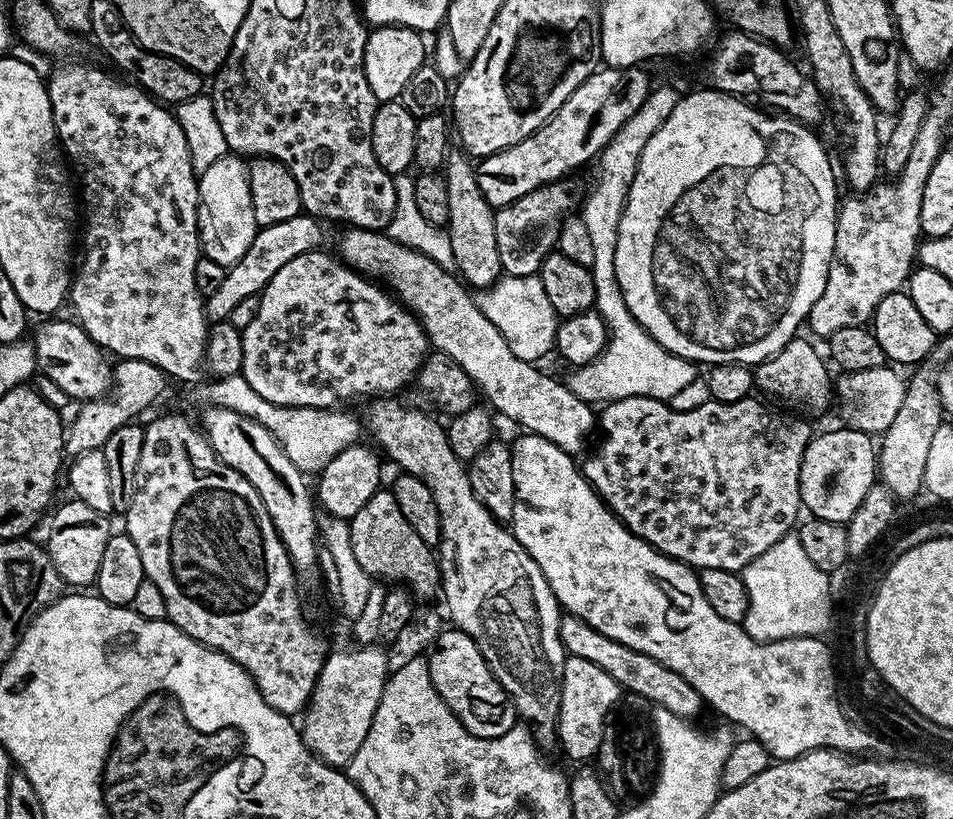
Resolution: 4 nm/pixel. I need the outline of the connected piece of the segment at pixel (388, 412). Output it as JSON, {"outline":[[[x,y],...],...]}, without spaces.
{"outline":[[[376,398],[368,408],[367,431],[384,447],[383,455],[393,460],[407,475],[418,478],[430,490],[434,506],[438,506],[442,534],[438,545],[438,563],[442,577],[442,596],[448,603],[451,623],[460,631],[470,634],[482,650],[482,658],[492,668],[501,686],[512,697],[512,705],[521,721],[534,729],[535,742],[546,750],[557,743],[556,720],[560,716],[560,695],[562,694],[562,670],[566,653],[560,637],[562,609],[556,600],[550,582],[542,574],[538,562],[518,542],[511,527],[495,520],[478,502],[470,486],[470,478],[465,461],[456,456],[448,441],[445,425],[431,420],[424,412],[416,408],[403,408],[396,398]]]}

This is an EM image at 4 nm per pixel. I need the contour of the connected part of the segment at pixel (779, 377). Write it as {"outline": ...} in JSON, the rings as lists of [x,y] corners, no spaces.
{"outline":[[[793,338],[786,346],[782,346],[780,352],[775,352],[769,360],[764,360],[761,364],[755,365],[754,384],[759,391],[761,388],[765,392],[763,395],[769,401],[777,400],[777,402],[772,402],[777,405],[785,404],[785,406],[780,406],[791,410],[793,413],[824,412],[831,404],[832,407],[834,404],[834,380],[833,377],[828,377],[829,365],[826,360],[826,365],[824,365],[823,358],[812,349],[811,342],[813,343],[813,341],[800,339]]]}

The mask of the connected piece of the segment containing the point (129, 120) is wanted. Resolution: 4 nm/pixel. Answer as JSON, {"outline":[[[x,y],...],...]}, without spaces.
{"outline":[[[64,62],[61,68],[56,68],[52,72],[52,77],[47,77],[46,83],[48,85],[48,93],[50,94],[50,110],[54,114],[54,126],[56,127],[56,136],[60,140],[61,149],[66,157],[67,163],[70,165],[71,171],[80,179],[80,188],[78,184],[78,204],[82,209],[84,208],[84,257],[79,257],[78,267],[75,269],[72,277],[72,287],[70,289],[70,308],[74,313],[75,319],[86,330],[86,334],[91,340],[96,343],[99,348],[103,348],[105,353],[111,354],[116,358],[123,358],[125,360],[145,360],[150,362],[154,366],[158,366],[164,371],[165,377],[171,378],[172,376],[176,380],[185,380],[185,385],[195,384],[201,379],[200,374],[205,367],[204,363],[204,341],[208,339],[208,329],[210,327],[209,321],[206,319],[206,304],[200,295],[200,291],[194,286],[194,266],[200,261],[202,255],[202,249],[200,246],[200,230],[198,227],[198,213],[200,210],[200,185],[198,183],[198,175],[191,168],[190,152],[187,149],[186,136],[183,133],[182,126],[176,120],[175,115],[165,105],[157,102],[153,97],[149,96],[147,92],[142,88],[137,88],[135,84],[131,82],[125,82],[119,75],[113,74],[111,71],[103,72],[100,68],[95,68],[92,64],[72,64],[76,62]]]}

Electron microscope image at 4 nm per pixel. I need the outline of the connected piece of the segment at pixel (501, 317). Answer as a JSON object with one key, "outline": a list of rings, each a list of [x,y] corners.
{"outline":[[[503,275],[490,289],[473,293],[475,305],[490,319],[498,331],[506,338],[507,345],[516,358],[528,363],[537,363],[548,352],[555,349],[556,332],[560,318],[543,289],[539,275]]]}

